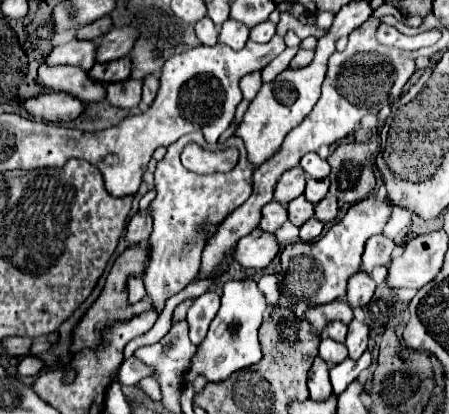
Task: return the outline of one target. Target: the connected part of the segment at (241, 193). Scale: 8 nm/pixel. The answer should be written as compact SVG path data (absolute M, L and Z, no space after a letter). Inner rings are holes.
M192 132L192 134L182 136L172 146L168 146L168 152L158 162L156 174L154 174L158 196L150 204L150 210L154 216L154 232L150 236L152 252L150 252L150 268L146 268L146 276L142 278L146 292L152 298L158 312L160 312L160 308L164 308L164 302L170 296L174 296L176 292L186 288L200 274L200 256L202 256L204 244L194 244L194 248L190 248L190 252L186 256L182 256L182 252L186 250L186 240L190 236L194 236L194 224L198 224L198 220L206 220L206 216L210 216L210 220L224 220L232 210L242 206L252 194L254 170L256 170L256 166L252 162L248 162L246 148L244 148L244 142L240 136L230 136L223 144L209 144L204 140L202 132ZM188 142L198 142L200 146L209 150L236 147L240 150L240 162L236 164L234 170L230 170L226 174L216 172L216 174L200 176L196 172L186 170L180 164L180 152Z

